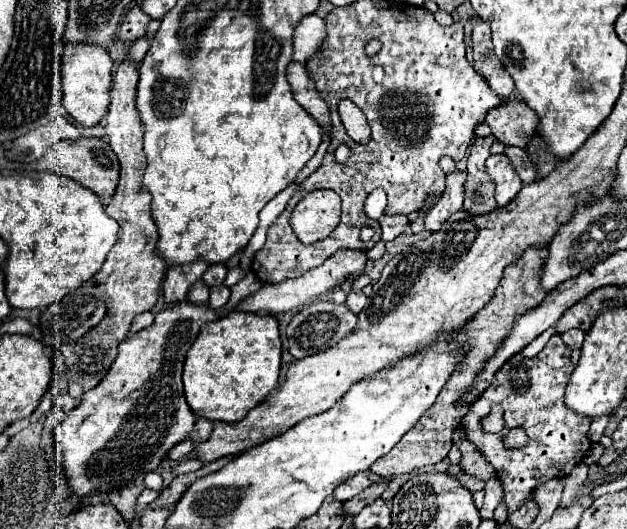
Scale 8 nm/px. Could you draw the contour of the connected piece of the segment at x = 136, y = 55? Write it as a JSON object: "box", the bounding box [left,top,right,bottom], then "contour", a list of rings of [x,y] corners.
{"box":[127,36,150,62],"contour":[[[144,36],[137,40],[134,45],[132,45],[127,55],[127,58],[133,60],[133,62],[140,62],[144,58],[149,47],[150,45],[148,42],[148,38]]]}

